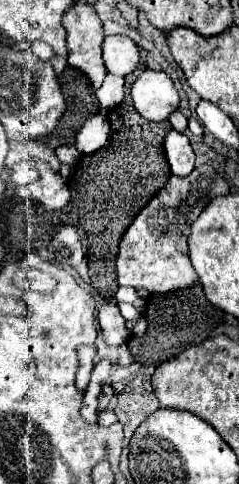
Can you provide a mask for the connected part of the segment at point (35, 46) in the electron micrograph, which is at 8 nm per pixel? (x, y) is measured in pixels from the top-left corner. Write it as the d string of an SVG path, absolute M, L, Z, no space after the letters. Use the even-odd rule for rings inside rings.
M27 42L27 44L21 44L23 48L29 48L29 50L33 50L41 60L49 60L51 56L53 56L53 52L51 52L51 48L47 46L47 44L43 44L43 42Z

